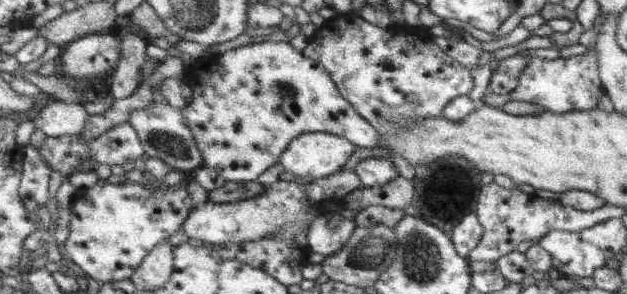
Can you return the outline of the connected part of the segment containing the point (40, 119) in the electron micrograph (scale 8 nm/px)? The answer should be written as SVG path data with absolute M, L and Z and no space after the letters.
M51 101L43 105L32 117L35 126L41 129L47 137L75 136L82 134L91 112L84 103Z

